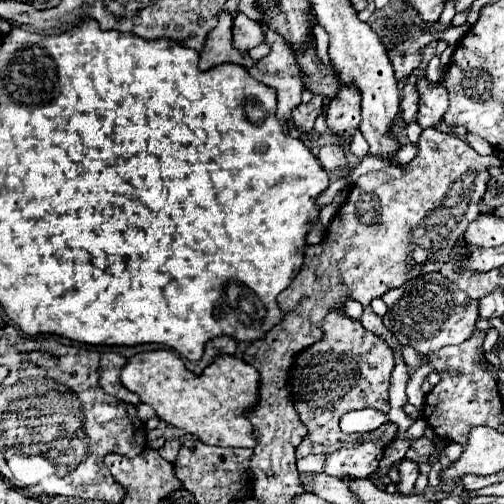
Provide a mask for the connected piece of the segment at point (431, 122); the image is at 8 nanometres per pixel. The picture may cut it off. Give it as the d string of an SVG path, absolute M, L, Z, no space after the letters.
M419 78L417 88L421 92L417 122L421 128L433 128L443 120L443 114L449 106L447 90L443 90L443 80L437 82L435 86L431 86L427 82L427 78Z

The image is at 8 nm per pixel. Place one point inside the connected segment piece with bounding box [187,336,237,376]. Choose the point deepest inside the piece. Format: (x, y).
(224, 345)

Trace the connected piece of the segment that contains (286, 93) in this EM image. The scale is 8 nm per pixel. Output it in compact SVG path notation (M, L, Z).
M263 24L263 34L265 34L265 44L269 44L271 52L263 60L259 60L249 74L271 86L277 92L277 114L279 118L291 120L291 112L295 106L301 104L301 92L303 92L303 82L291 74L291 48L287 46L285 38L271 30L267 24Z

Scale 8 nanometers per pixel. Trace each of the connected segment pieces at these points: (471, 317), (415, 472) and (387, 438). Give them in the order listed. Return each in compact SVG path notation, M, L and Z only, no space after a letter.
M439 272L421 274L413 278L403 288L389 290L383 296L387 304L387 314L383 316L385 326L403 346L411 346L421 354L431 354L449 344L461 344L473 336L475 324L479 320L479 300L471 300L463 290L459 290L451 280L443 278Z
M407 458L401 460L401 462L399 462L399 474L401 474L401 482L397 484L397 488L399 488L401 494L409 494L409 492L413 490L413 484L415 484L417 476L419 476L419 466L417 466L417 462L407 460Z
M385 422L381 428L377 428L375 432L369 432L369 440L377 440L381 442L381 446L389 446L397 436L397 424L393 422Z

